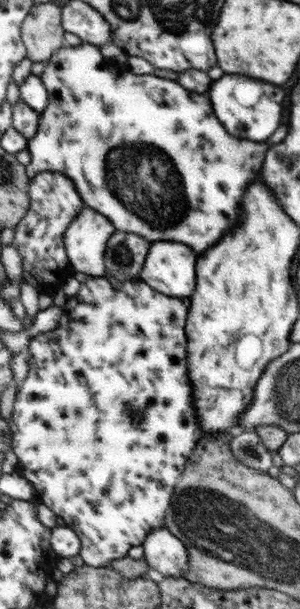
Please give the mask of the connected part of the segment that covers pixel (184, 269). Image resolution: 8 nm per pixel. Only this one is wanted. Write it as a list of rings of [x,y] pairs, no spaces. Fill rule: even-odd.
[[[151,243],[147,259],[141,271],[138,271],[138,279],[158,292],[165,291],[165,295],[188,297],[193,293],[195,283],[195,261],[197,261],[195,253],[181,243]]]

